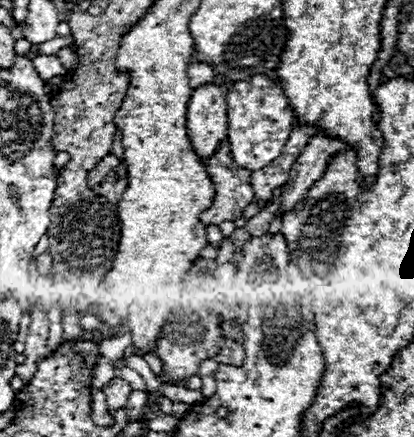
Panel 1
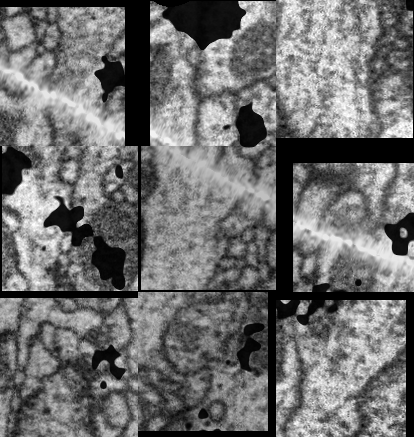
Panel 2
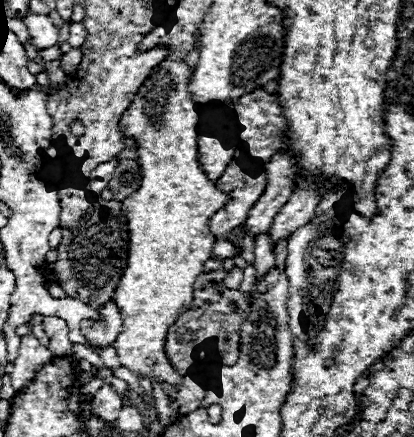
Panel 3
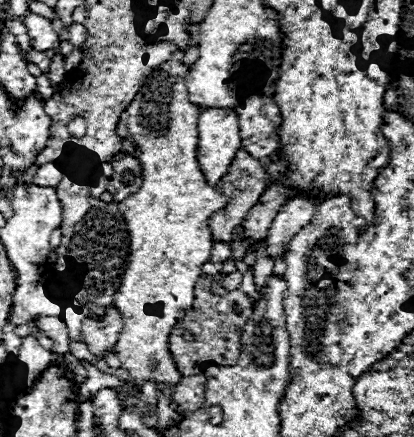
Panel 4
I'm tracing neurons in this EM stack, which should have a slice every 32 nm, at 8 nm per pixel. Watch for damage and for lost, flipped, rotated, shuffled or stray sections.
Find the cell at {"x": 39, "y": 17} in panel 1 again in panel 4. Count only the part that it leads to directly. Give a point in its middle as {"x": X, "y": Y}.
{"x": 43, "y": 37}

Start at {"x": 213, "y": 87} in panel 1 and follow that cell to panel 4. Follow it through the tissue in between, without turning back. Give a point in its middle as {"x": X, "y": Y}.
{"x": 218, "y": 132}

